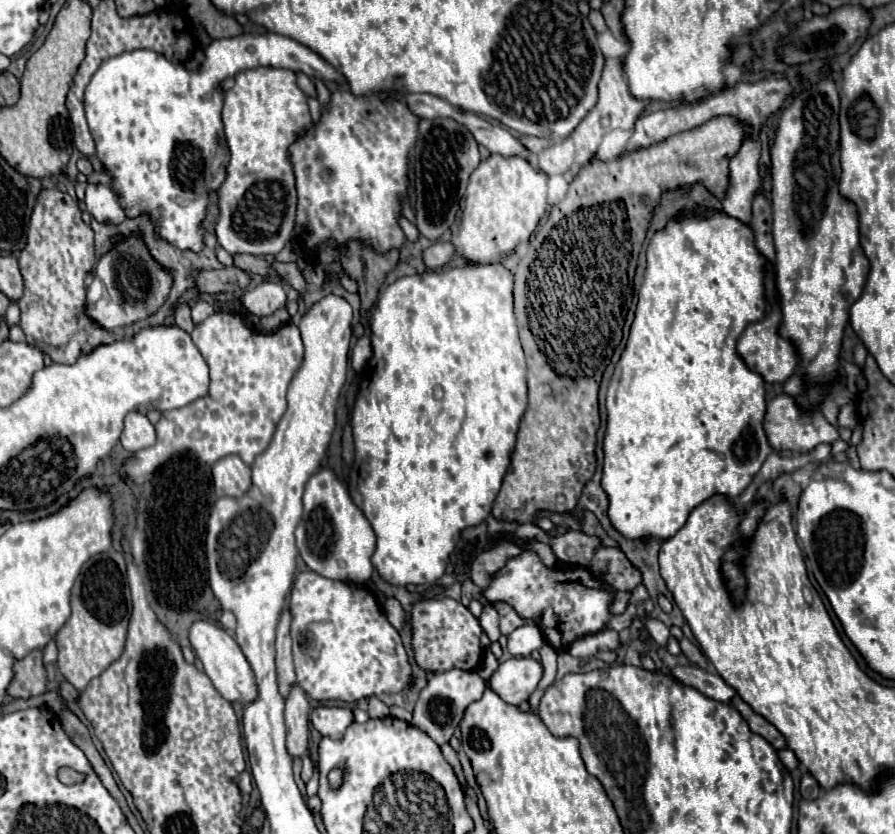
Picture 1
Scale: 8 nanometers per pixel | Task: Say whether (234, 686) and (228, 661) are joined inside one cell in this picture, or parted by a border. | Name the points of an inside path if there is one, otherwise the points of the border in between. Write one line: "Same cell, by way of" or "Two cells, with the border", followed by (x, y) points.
Same cell, by way of (231, 675)

